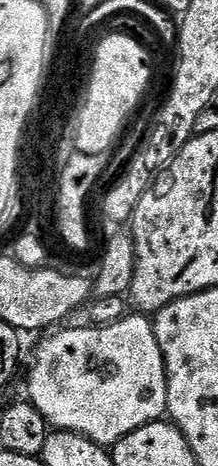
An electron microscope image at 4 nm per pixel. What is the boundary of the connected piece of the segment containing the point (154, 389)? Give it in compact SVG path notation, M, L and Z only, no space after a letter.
M133 312L133 315L130 313L105 326L85 324L74 330L60 330L38 348L37 363L29 370L28 401L39 408L50 427L82 434L101 446L111 448L123 436L143 428L148 422L159 422L166 417L169 376L165 373L165 361L155 328L144 313Z

